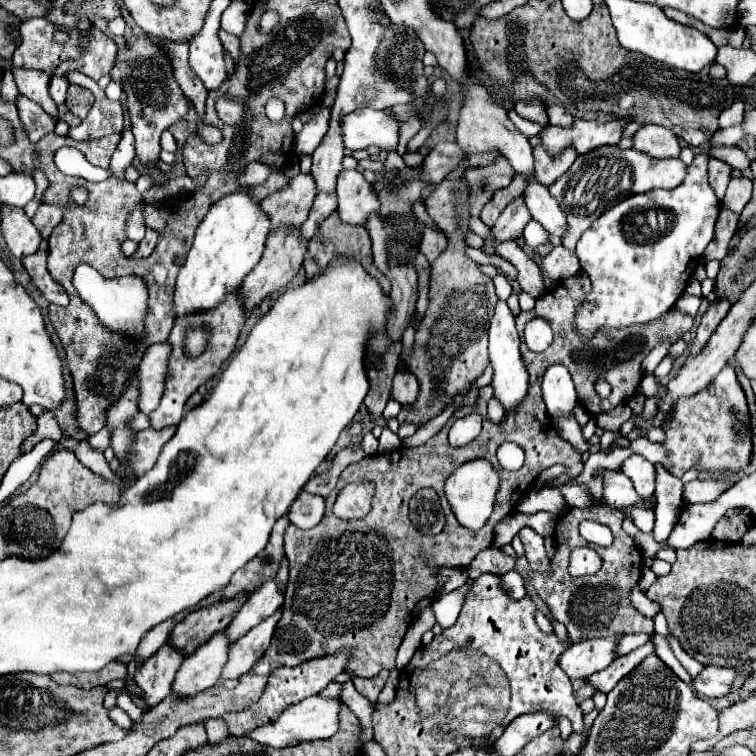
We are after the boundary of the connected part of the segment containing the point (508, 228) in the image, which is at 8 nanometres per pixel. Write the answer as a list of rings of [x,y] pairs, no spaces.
[[[523,196],[513,200],[499,216],[497,224],[491,228],[491,236],[489,240],[485,240],[483,244],[483,254],[491,256],[495,254],[495,244],[497,242],[507,242],[507,240],[517,240],[523,234],[525,224],[529,222],[529,212],[527,206],[523,202]]]

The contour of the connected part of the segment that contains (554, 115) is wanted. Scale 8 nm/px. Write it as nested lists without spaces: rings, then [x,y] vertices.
[[[547,106],[547,116],[549,116],[549,124],[561,126],[561,128],[571,126],[571,122],[573,122],[571,114],[567,114],[561,106]]]

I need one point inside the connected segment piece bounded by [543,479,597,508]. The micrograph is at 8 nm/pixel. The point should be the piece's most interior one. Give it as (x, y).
(574, 495)

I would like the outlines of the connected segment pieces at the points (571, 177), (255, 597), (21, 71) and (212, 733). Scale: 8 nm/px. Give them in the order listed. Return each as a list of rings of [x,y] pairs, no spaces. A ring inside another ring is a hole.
[[[599,146],[587,154],[579,154],[577,160],[571,164],[571,168],[559,176],[551,186],[551,194],[559,202],[561,210],[567,216],[567,232],[563,234],[563,246],[565,248],[575,248],[577,238],[609,208],[613,208],[617,202],[621,202],[627,196],[639,194],[639,192],[649,192],[653,188],[673,188],[679,186],[685,178],[685,164],[675,158],[675,160],[659,160],[651,158],[643,152],[631,150],[621,150],[619,146]],[[617,176],[621,180],[623,176],[633,176],[633,188],[605,188],[607,178]]]
[[[267,580],[255,594],[251,594],[245,606],[235,614],[235,618],[225,628],[229,642],[237,642],[243,634],[255,628],[263,618],[269,618],[283,604],[283,592],[277,590],[275,580]]]
[[[13,68],[13,76],[17,82],[17,88],[23,96],[37,102],[51,118],[59,118],[57,104],[49,96],[49,74],[39,70],[25,70],[25,68]]]
[[[222,718],[205,720],[204,725],[210,744],[218,744],[229,735],[228,727]]]

